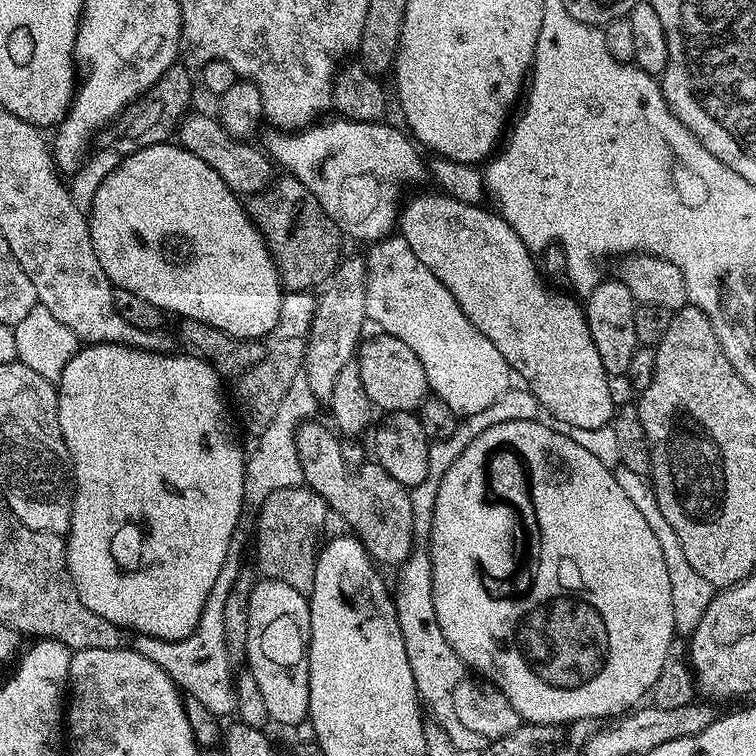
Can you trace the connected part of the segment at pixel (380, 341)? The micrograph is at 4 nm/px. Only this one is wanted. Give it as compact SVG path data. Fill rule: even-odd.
M375 335L369 340L367 337L359 345L354 357L355 366L362 374L362 386L366 386L366 394L370 394L373 404L385 413L415 413L430 392L426 370L418 354L414 354L414 350L410 350L410 346L406 346L406 342L397 336Z

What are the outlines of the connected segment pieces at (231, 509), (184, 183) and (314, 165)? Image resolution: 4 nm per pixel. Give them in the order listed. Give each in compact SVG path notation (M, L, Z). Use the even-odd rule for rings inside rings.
M90 344L81 347L66 362L56 389L58 426L72 459L74 495L72 517L66 533L64 557L68 559L68 573L72 585L78 590L78 598L86 610L94 610L98 618L114 622L114 626L141 636L156 636L160 640L181 640L196 628L198 618L206 606L210 586L226 562L232 537L237 535L240 512L244 507L244 465L245 449L240 449L232 428L228 425L228 412L224 409L224 392L220 389L222 377L203 356L187 354L176 356L175 351L147 352L145 348L131 348L125 344Z
M165 142L155 144L149 148L143 148L137 152L121 159L120 165L107 176L98 186L97 193L94 194L92 207L87 209L88 229L90 230L90 242L94 246L94 254L98 254L98 262L102 270L106 270L109 285L130 290L130 294L138 294L146 298L146 302L154 302L160 311L165 314L180 316L184 320L197 320L206 322L226 334L230 334L235 340L263 341L274 330L278 322L278 314L282 310L282 300L285 289L280 282L280 275L276 269L276 264L268 252L268 244L264 240L264 235L256 229L256 223L248 217L248 209L242 203L241 197L233 192L222 178L218 178L218 170L206 166L202 158L194 158L184 148L176 142Z
M335 119L313 122L299 130L268 130L264 136L264 144L262 143L263 151L279 167L281 164L287 175L302 182L302 186L306 186L306 190L310 190L310 194L318 198L326 214L330 214L330 218L340 227L345 237L372 240L368 242L383 241L380 239L390 235L397 227L402 207L400 191L403 190L404 184L416 184L426 176L426 160L424 164L423 158L420 157L421 149L403 127L395 128L394 125L388 124L389 122L367 124L357 120Z

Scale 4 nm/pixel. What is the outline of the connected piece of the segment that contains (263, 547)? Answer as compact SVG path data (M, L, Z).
M307 486L299 487L278 488L263 497L258 508L260 517L256 520L256 564L260 567L261 577L286 582L286 586L294 586L294 590L310 594L314 590L314 570L318 555L316 528L323 526L324 519L330 516L330 509L315 490Z

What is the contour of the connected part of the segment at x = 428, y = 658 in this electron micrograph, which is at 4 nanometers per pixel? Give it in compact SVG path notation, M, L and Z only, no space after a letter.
M509 387L486 410L478 410L478 414L463 417L457 423L454 434L450 438L433 440L428 446L428 469L426 478L418 482L418 486L410 489L410 510L414 510L414 545L411 554L404 564L399 565L394 584L394 599L398 622L402 626L402 638L406 642L406 658L410 658L410 670L414 674L416 692L421 701L433 712L435 723L442 725L446 734L454 742L454 746L462 754L480 752L489 747L489 740L482 734L474 734L474 730L466 730L462 722L458 722L458 714L454 714L454 690L460 680L465 679L466 665L460 661L458 654L454 654L454 646L442 634L442 626L438 624L438 614L434 612L434 590L432 589L432 554L429 548L432 542L432 519L434 518L434 502L438 498L438 486L442 486L442 478L454 462L490 426L498 426L502 422L515 420L540 420L542 409L536 400L536 395L528 391L527 387Z

